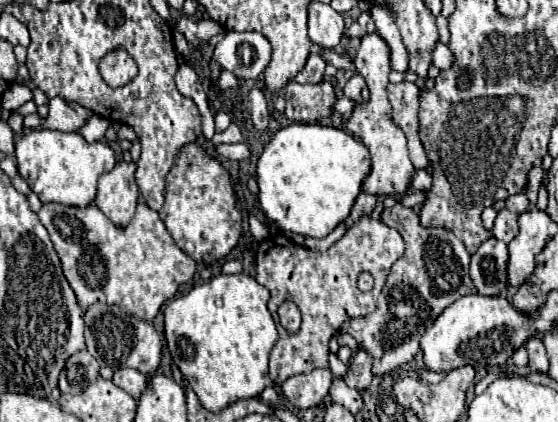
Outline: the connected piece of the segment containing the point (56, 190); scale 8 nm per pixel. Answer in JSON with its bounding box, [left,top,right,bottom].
[16,128,116,206]

